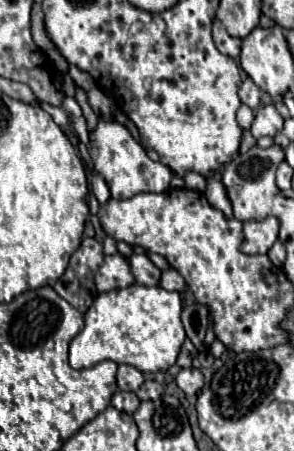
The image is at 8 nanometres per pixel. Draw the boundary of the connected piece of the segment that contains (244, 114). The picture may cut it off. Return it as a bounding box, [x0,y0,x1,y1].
[236,105,254,129]

